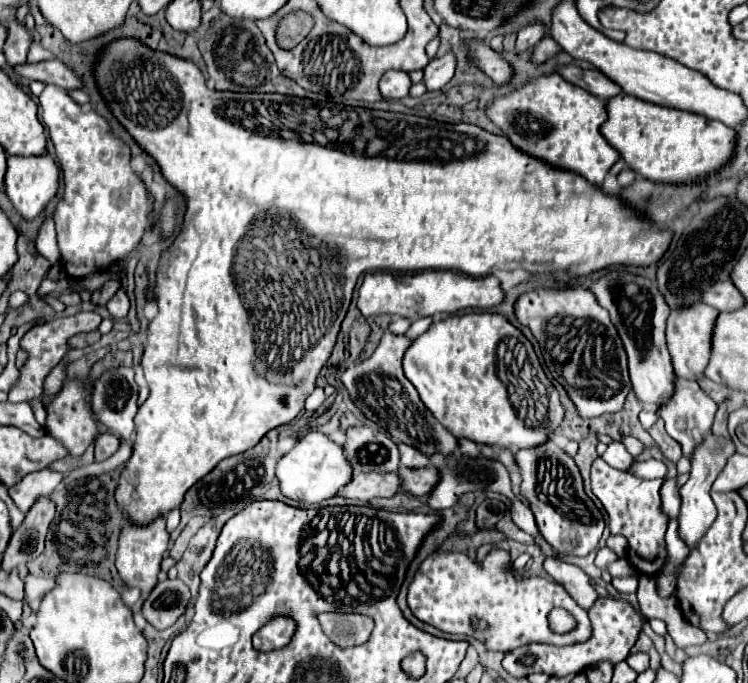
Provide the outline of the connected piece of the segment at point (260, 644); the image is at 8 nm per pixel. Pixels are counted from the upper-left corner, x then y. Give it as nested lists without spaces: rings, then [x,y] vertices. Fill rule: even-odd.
[[[274,616],[274,620],[268,620],[254,636],[252,644],[256,650],[278,650],[286,644],[290,644],[294,636],[294,620],[290,616]]]

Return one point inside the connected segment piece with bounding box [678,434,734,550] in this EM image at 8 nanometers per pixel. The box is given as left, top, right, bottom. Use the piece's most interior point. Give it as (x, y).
(697, 511)

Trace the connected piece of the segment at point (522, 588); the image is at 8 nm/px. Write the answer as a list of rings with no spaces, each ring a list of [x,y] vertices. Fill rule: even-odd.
[[[494,548],[482,564],[472,562],[466,554],[460,552],[450,552],[450,554],[434,552],[422,562],[414,582],[408,588],[408,606],[412,614],[418,620],[432,624],[442,632],[474,636],[488,650],[500,650],[500,652],[510,652],[530,642],[564,646],[588,640],[590,638],[588,614],[570,598],[566,588],[554,580],[544,580],[544,578],[528,578],[520,582],[514,580],[514,576],[506,572],[508,558],[510,558],[508,552],[498,548]],[[558,606],[566,608],[578,624],[574,630],[566,634],[550,630],[548,614]]]

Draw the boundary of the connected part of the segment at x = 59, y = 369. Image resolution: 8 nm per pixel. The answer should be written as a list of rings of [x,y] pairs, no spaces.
[[[58,364],[50,376],[48,376],[48,382],[46,382],[46,394],[54,394],[60,390],[60,378],[64,378],[64,364]]]

